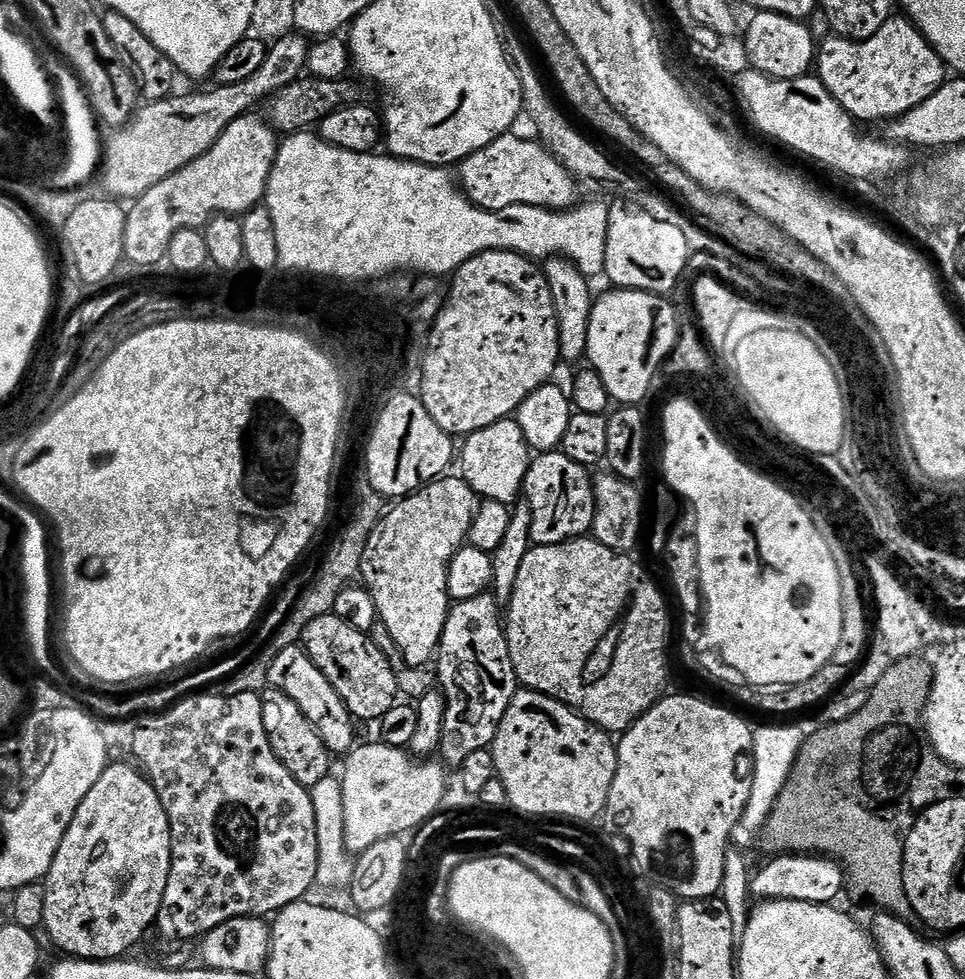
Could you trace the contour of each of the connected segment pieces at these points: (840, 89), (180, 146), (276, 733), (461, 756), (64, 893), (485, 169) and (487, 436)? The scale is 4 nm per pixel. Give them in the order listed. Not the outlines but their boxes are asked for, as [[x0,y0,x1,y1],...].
[[814,14,946,122],[100,34,309,200],[260,690,333,790],[438,591,518,766],[42,762,172,960],[458,134,577,212],[458,418,530,506]]

